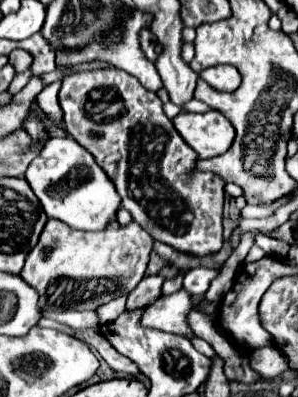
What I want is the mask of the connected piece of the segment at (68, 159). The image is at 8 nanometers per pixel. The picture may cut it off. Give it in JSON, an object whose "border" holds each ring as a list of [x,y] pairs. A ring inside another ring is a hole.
{"border":[[[71,137],[49,139],[39,151],[37,159],[29,163],[25,179],[33,193],[41,201],[47,217],[59,219],[73,229],[99,231],[113,219],[115,211],[121,207],[121,197],[117,195],[113,183],[105,171],[95,163],[93,155],[75,143]]]}

